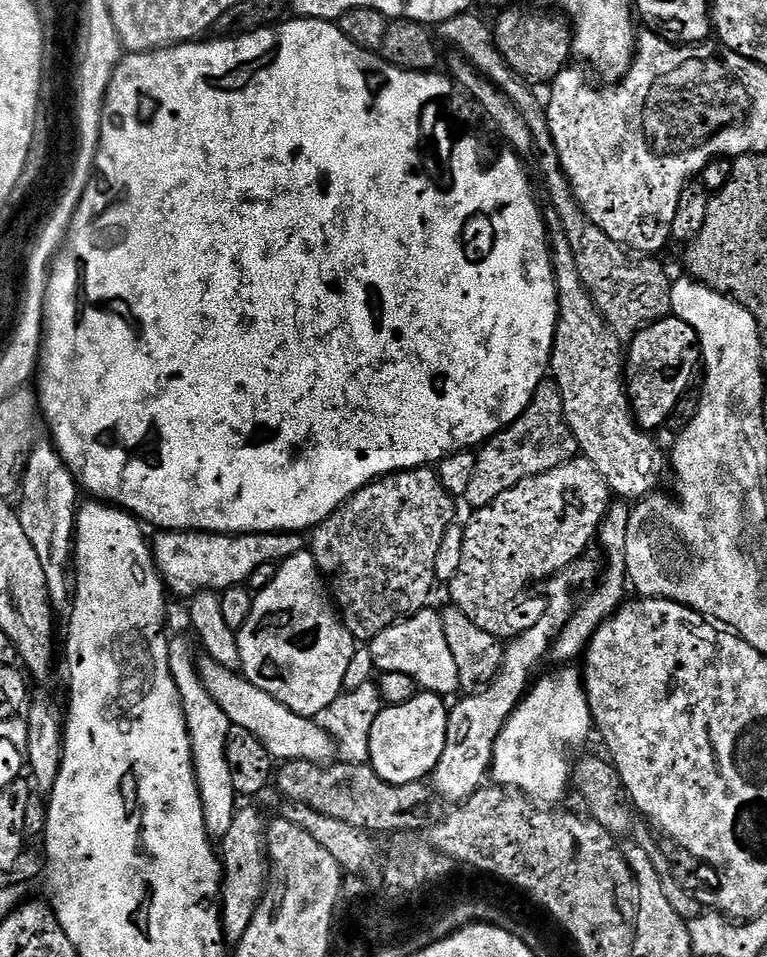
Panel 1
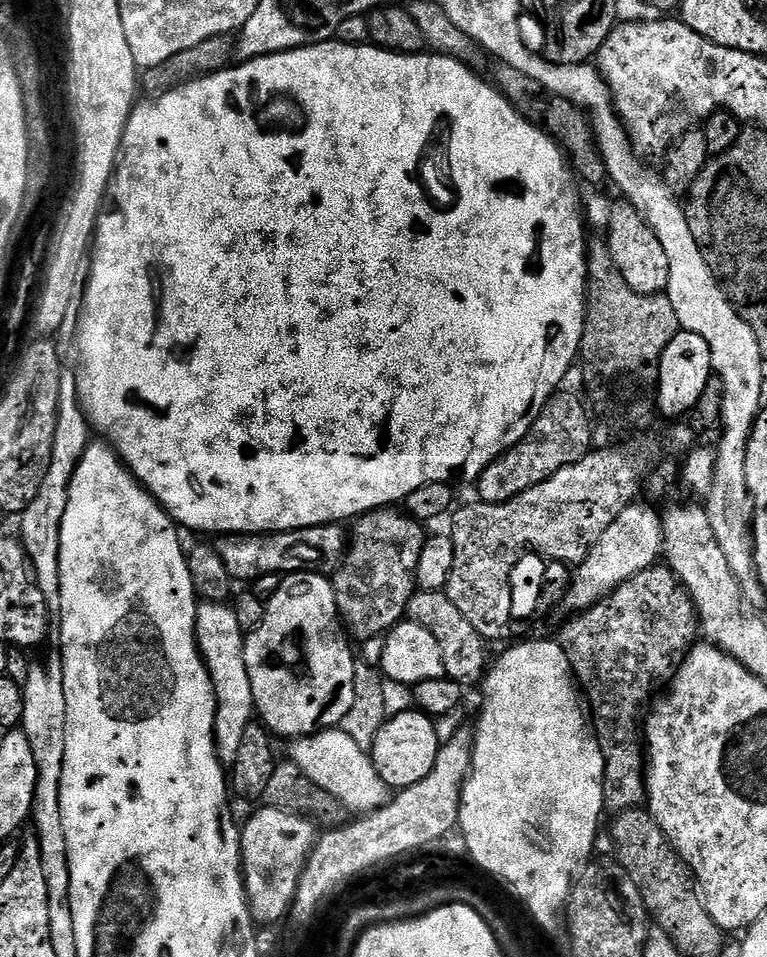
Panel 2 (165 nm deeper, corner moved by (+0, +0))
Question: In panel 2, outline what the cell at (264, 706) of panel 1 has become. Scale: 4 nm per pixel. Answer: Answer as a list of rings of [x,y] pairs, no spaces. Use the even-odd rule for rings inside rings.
[[[339,727],[330,728],[327,732],[315,732],[313,736],[302,736],[291,741],[291,763],[296,764],[310,782],[317,784],[326,794],[338,798],[338,802],[352,814],[377,812],[390,799],[390,789],[386,782],[376,773],[372,757],[350,734]]]

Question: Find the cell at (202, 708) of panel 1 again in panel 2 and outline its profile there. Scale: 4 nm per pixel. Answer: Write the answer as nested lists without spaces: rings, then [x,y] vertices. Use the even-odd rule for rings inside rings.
[[[206,600],[196,605],[196,645],[200,647],[200,657],[208,667],[208,673],[216,695],[216,753],[220,763],[231,766],[238,758],[242,746],[242,734],[246,726],[254,723],[256,703],[250,690],[250,674],[246,670],[244,642],[246,633],[238,626],[238,614],[231,603],[219,600]]]

